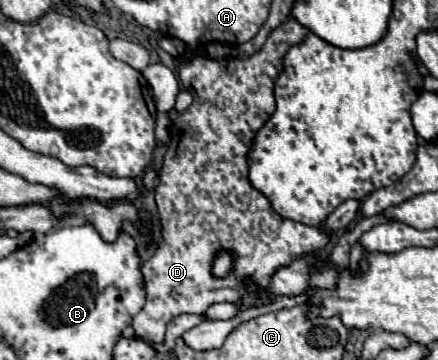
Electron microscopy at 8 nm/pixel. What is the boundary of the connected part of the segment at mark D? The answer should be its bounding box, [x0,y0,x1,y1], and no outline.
[132,19,330,343]

